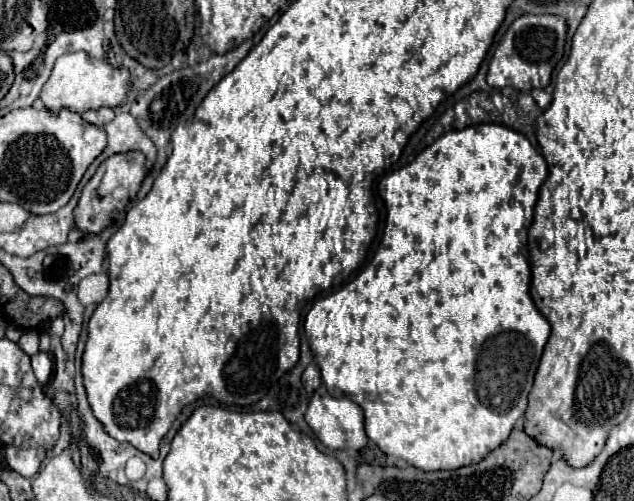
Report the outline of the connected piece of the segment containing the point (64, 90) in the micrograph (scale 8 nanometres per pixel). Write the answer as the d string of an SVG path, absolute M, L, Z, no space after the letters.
M83 51L65 53L55 61L51 79L41 91L41 99L47 109L59 111L63 107L83 113L89 109L101 109L101 107L121 107L125 105L125 97L129 93L129 69L111 67L105 61L93 59Z

